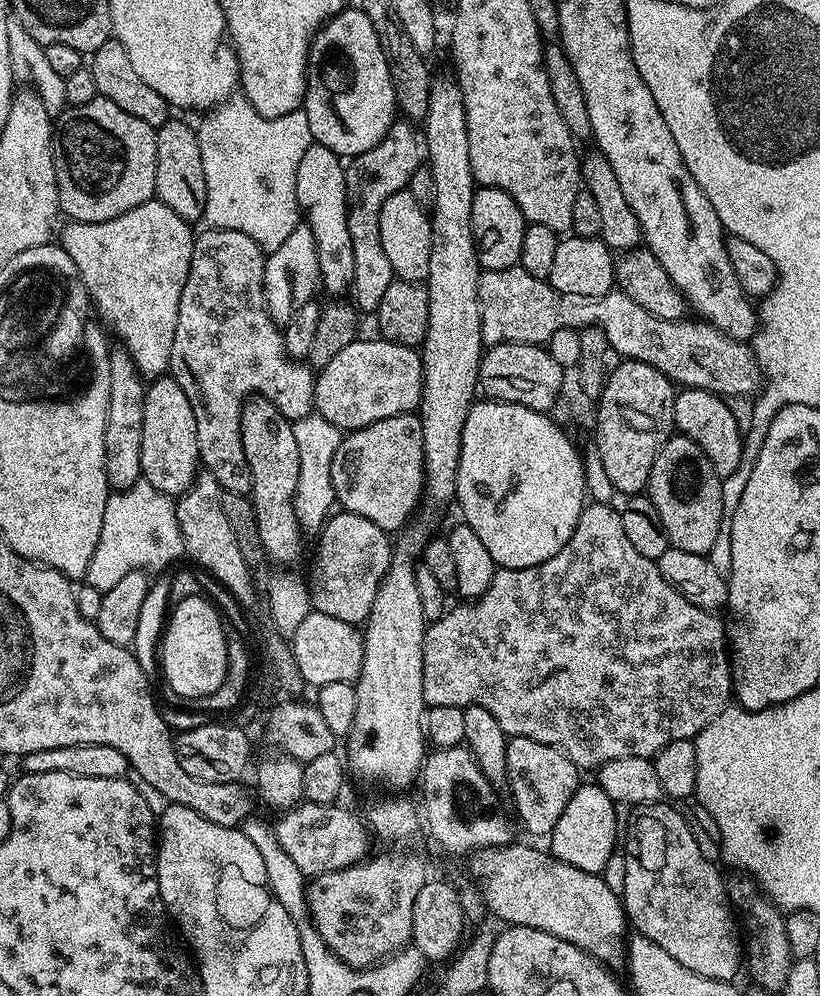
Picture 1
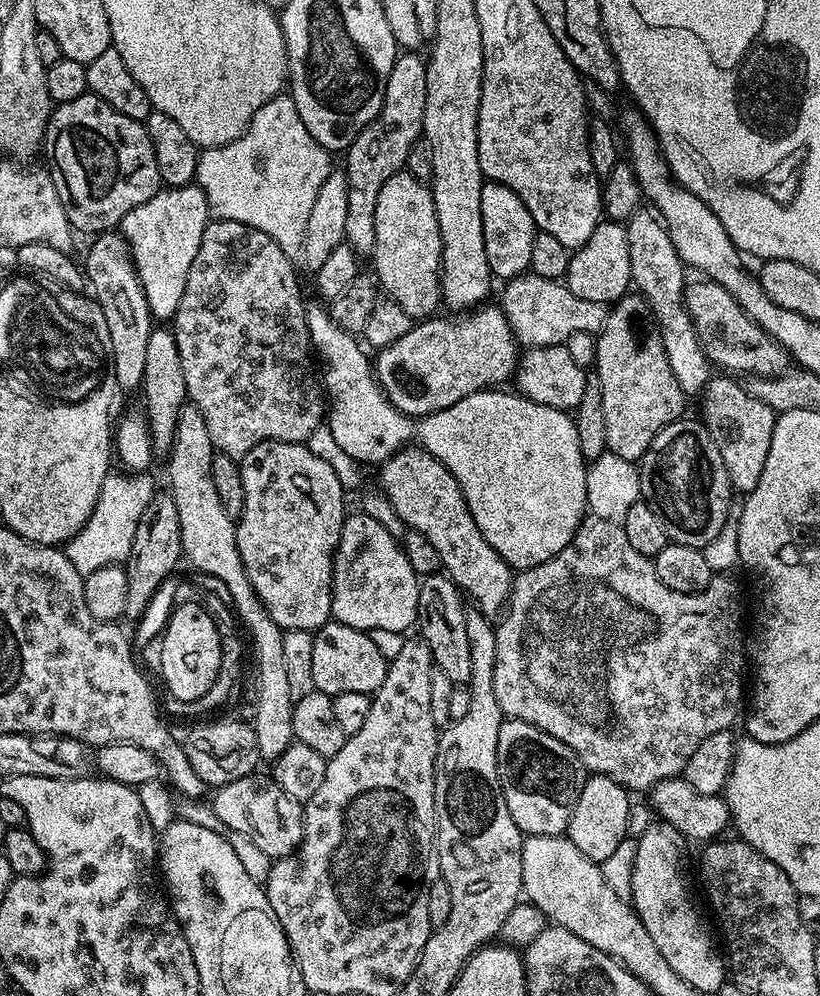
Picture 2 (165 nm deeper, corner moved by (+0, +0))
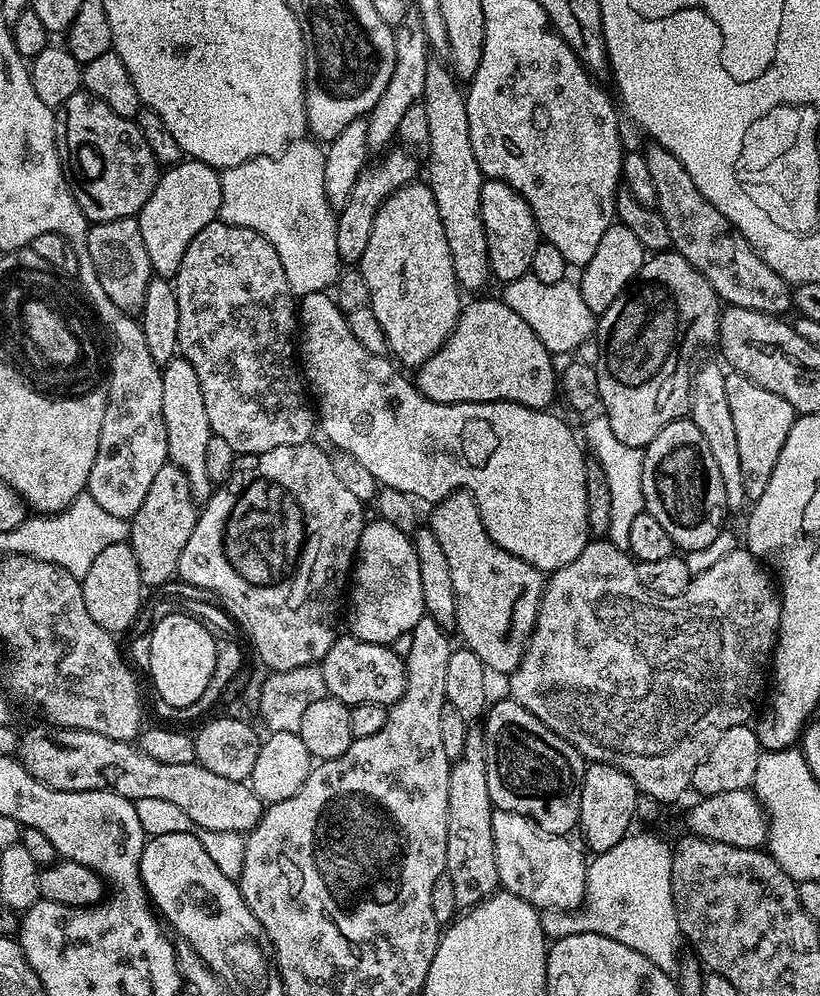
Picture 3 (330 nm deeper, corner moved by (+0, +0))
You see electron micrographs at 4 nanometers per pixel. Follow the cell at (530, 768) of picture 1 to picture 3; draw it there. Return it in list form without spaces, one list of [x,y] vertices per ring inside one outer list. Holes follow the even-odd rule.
[[[505,698],[495,704],[482,720],[486,786],[490,786],[493,809],[522,814],[542,830],[559,836],[571,833],[580,823],[584,757],[517,700]]]

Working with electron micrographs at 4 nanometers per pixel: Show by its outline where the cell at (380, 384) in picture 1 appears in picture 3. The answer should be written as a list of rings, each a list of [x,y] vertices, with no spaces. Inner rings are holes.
[[[472,298],[472,300],[463,305],[458,322],[454,326],[452,333],[446,338],[446,342],[440,349],[426,361],[420,365],[414,376],[416,389],[420,391],[428,400],[433,400],[439,404],[485,404],[486,402],[510,402],[511,404],[521,404],[527,408],[539,408],[541,410],[549,407],[548,403],[555,398],[556,392],[558,396],[558,368],[552,365],[554,360],[553,353],[546,350],[546,346],[542,346],[542,342],[538,338],[538,334],[534,334],[534,330],[530,330],[530,326],[526,326],[526,322],[522,322],[522,318],[518,318],[518,314],[514,314],[514,310],[510,310],[510,306],[506,306],[503,299],[496,300],[476,300],[480,298]]]

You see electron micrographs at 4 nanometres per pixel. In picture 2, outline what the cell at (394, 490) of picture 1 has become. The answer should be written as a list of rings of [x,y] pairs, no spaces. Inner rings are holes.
[[[405,446],[395,452],[389,460],[379,465],[379,487],[390,498],[390,506],[398,510],[398,518],[414,532],[426,534],[434,550],[438,550],[440,563],[446,575],[473,600],[475,607],[485,616],[492,618],[503,613],[508,596],[512,592],[514,570],[482,538],[474,514],[466,506],[466,498],[450,470],[438,462],[425,448]]]

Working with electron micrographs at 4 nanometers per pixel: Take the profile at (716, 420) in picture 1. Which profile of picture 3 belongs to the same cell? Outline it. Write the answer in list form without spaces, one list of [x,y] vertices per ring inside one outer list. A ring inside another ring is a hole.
[[[739,374],[726,375],[726,398],[730,402],[730,414],[734,417],[738,458],[742,458],[744,494],[749,501],[754,502],[762,498],[766,485],[770,483],[770,474],[774,474],[778,454],[782,454],[786,434],[790,434],[790,426],[794,426],[798,413],[792,409],[790,402],[786,402],[786,398],[778,398],[778,394],[762,390],[762,386]]]

